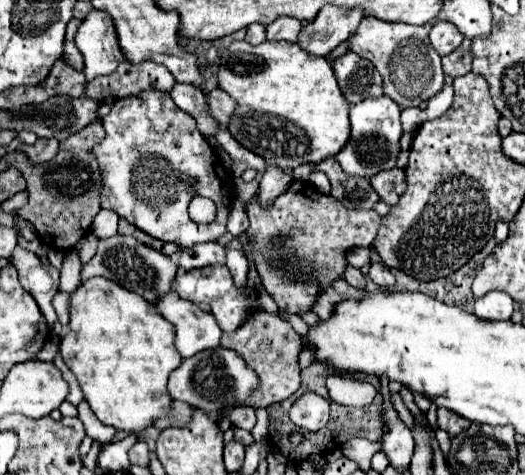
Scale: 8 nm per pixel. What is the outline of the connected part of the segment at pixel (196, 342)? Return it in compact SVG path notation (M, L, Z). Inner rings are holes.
M176 291L158 299L156 309L176 327L176 349L186 359L198 351L220 345L222 329L212 313L204 313L196 303L184 301Z

